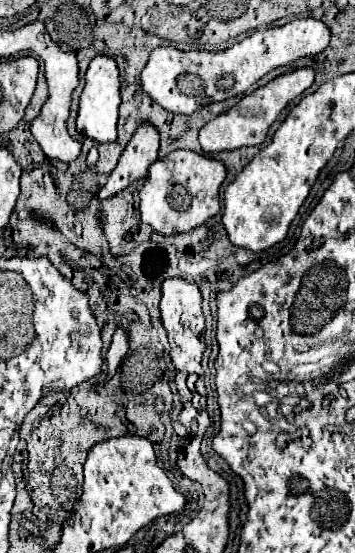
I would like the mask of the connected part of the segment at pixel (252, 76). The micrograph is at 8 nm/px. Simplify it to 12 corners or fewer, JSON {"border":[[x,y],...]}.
{"border":[[294,19],[226,51],[158,47],[140,75],[170,113],[242,95],[318,55],[330,29]]}

